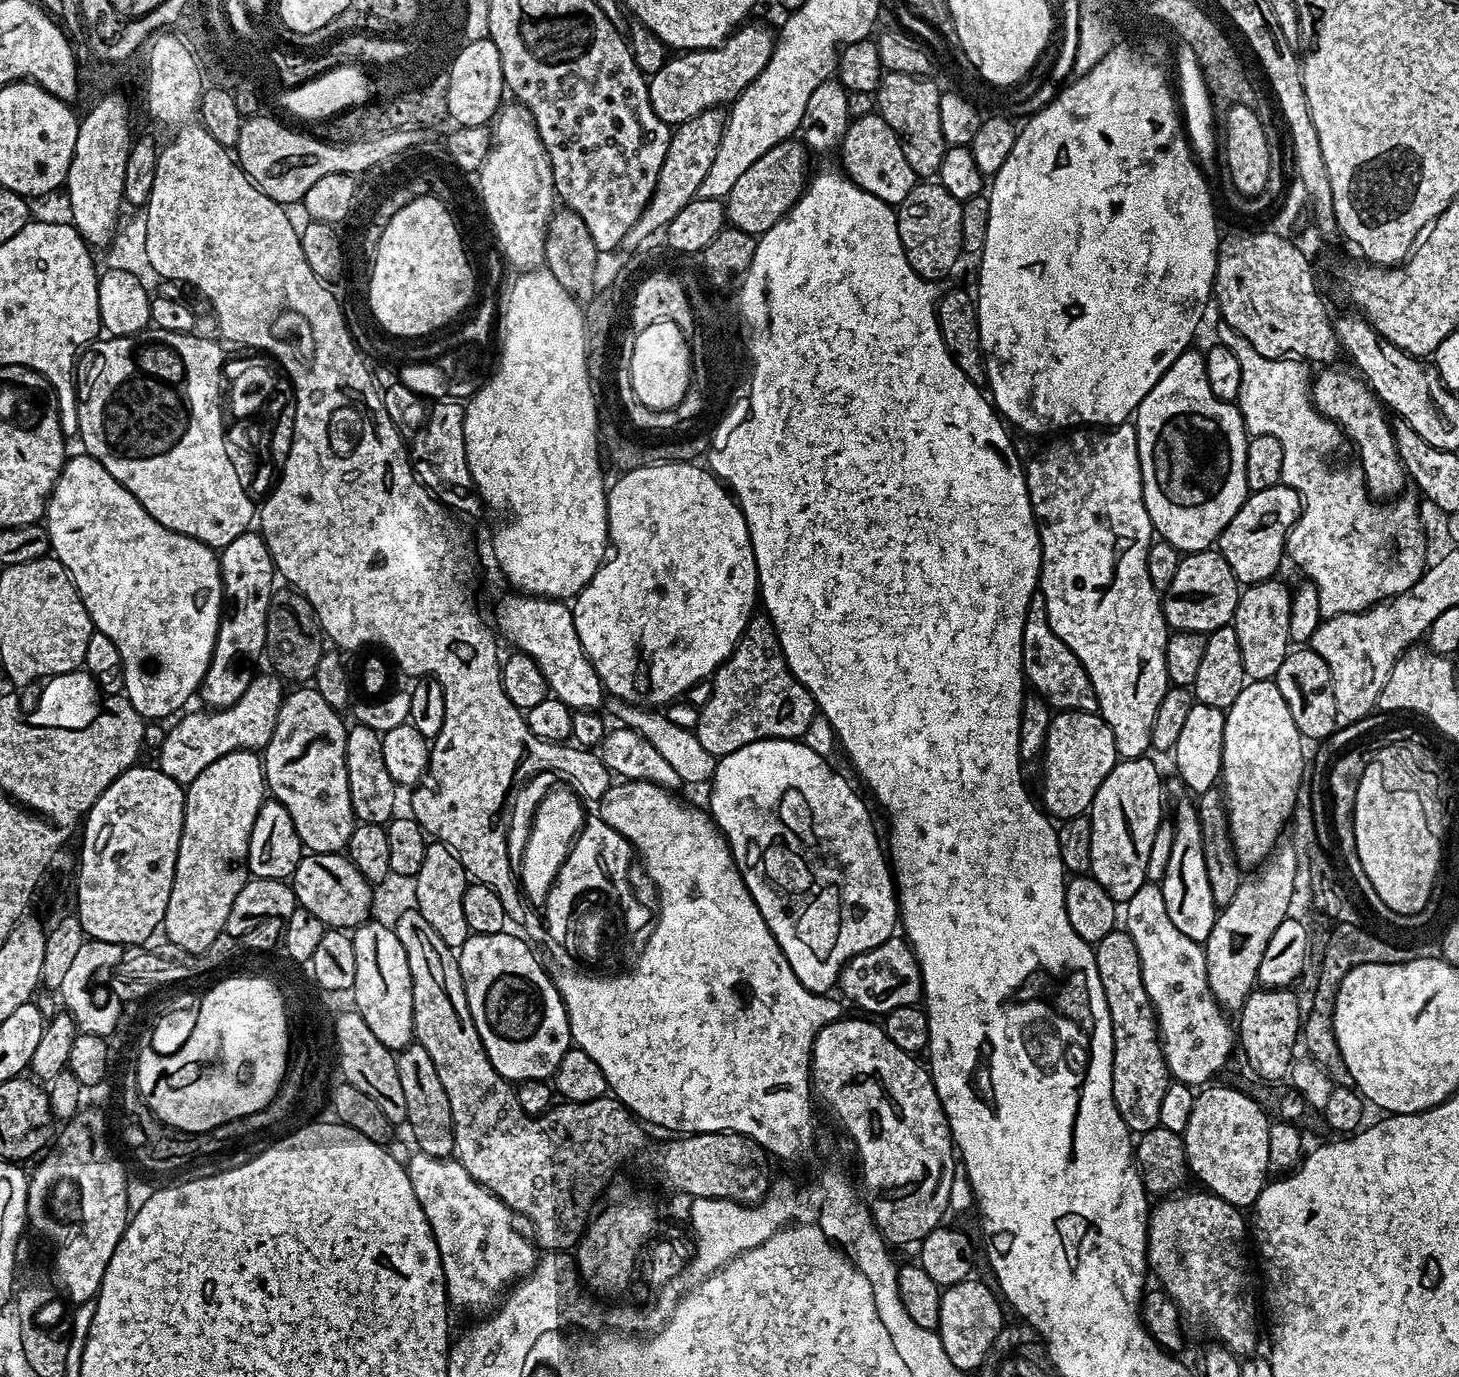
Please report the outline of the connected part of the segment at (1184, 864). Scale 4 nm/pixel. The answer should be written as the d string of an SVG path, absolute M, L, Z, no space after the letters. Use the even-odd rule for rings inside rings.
M1191 799L1177 802L1174 827L1174 847L1170 849L1170 862L1166 862L1166 874L1162 881L1167 913L1174 926L1186 934L1186 938L1194 938L1194 942L1205 944L1210 938L1210 930L1214 930L1218 909L1214 894L1210 894L1210 881L1206 879L1206 858L1202 858L1202 830L1196 805Z

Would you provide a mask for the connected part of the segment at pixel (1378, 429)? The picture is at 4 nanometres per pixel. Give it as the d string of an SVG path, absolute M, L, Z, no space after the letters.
M1324 366L1310 384L1312 405L1328 420L1340 427L1345 437L1352 439L1360 455L1359 467L1364 473L1368 495L1380 502L1388 502L1405 491L1406 473L1395 446L1389 413L1380 399L1355 371L1343 372L1339 366Z

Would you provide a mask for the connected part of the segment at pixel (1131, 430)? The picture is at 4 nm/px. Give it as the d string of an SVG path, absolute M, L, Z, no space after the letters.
M1125 422L1103 430L1068 430L1057 440L1052 440L1032 461L1027 461L1024 477L1030 494L1032 513L1036 515L1036 527L1040 529L1040 583L1038 591L1044 596L1046 614L1050 622L1050 630L1070 646L1070 650L1082 662L1090 682L1094 686L1094 694L1098 698L1098 715L1110 726L1116 743L1116 755L1120 760L1136 760L1151 749L1150 734L1154 730L1154 714L1158 714L1158 705L1166 690L1170 687L1166 674L1166 642L1170 635L1168 624L1164 620L1161 593L1150 582L1150 573L1146 571L1146 554L1154 542L1154 533L1150 514L1146 514L1146 502L1142 490L1142 474L1138 462L1138 438L1136 425Z

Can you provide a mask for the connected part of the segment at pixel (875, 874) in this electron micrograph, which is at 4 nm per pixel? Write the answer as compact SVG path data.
M803 739L759 740L750 742L750 746L742 746L742 750L734 750L734 754L719 757L710 781L712 793L708 796L707 807L716 822L716 827L724 833L724 839L727 840L728 848L732 851L736 868L746 882L746 890L750 890L762 918L766 918L766 926L770 934L774 934L782 954L786 954L786 962L790 962L790 970L794 970L798 982L802 982L806 990L817 994L828 994L833 991L831 988L837 987L840 972L852 956L873 950L874 947L882 945L894 936L898 928L898 889L894 883L889 861L886 859L885 849L882 847L881 837L880 840L876 837L872 816L864 805L865 797L863 795L860 797L842 773L835 772L810 745L804 743L808 742Z

